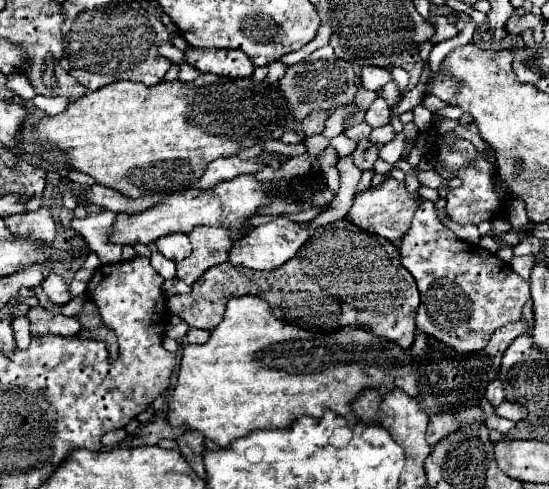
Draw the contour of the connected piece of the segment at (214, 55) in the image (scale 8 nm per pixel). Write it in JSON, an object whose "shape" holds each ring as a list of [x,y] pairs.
{"shape":[[[188,48],[184,52],[184,62],[194,66],[198,72],[210,72],[230,78],[244,78],[254,72],[252,60],[242,50]]]}

